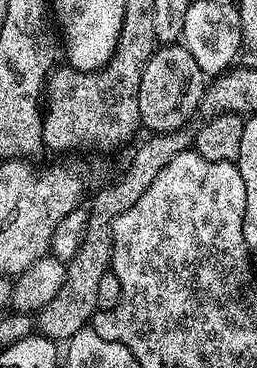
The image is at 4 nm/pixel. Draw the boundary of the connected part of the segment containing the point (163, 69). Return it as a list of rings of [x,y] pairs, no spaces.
[[[161,44],[154,50],[143,68],[143,76],[139,80],[139,116],[141,126],[155,134],[166,134],[172,130],[184,130],[190,125],[193,114],[201,109],[201,98],[205,95],[207,75],[195,64],[195,56],[187,52],[183,44]]]

